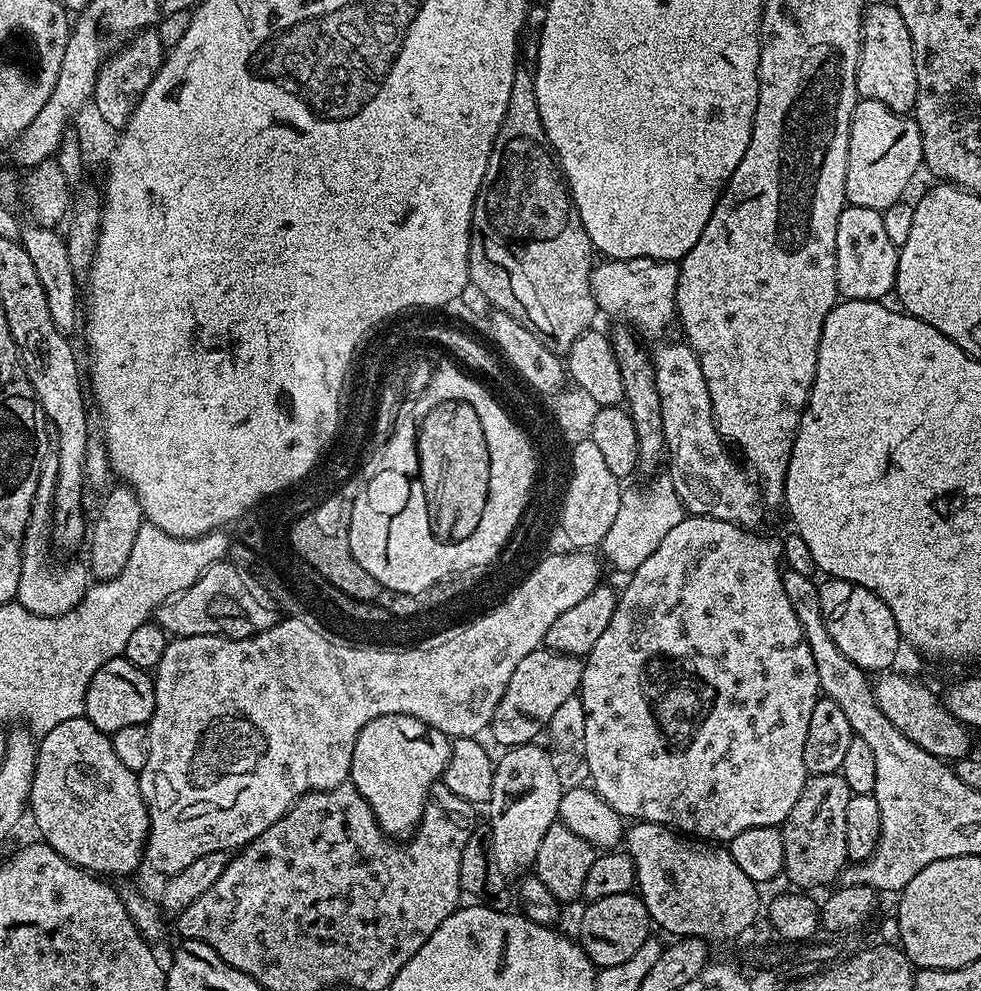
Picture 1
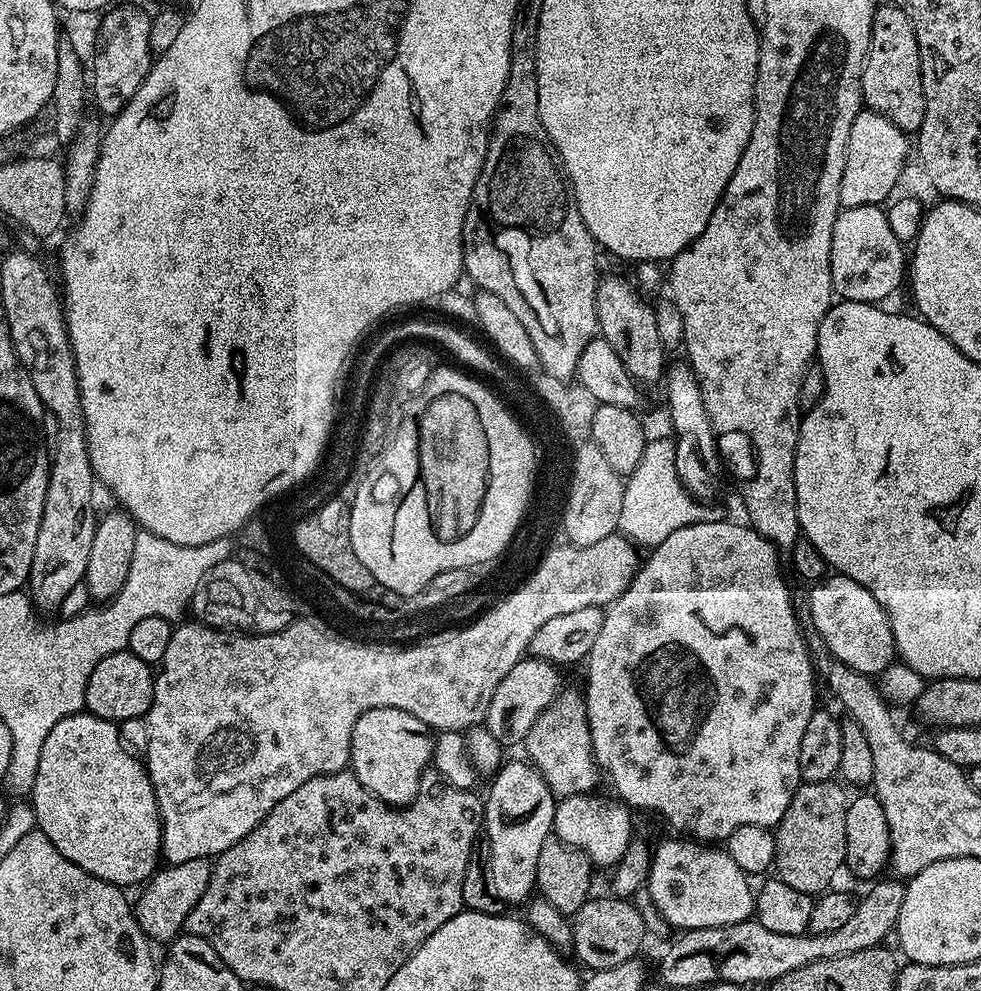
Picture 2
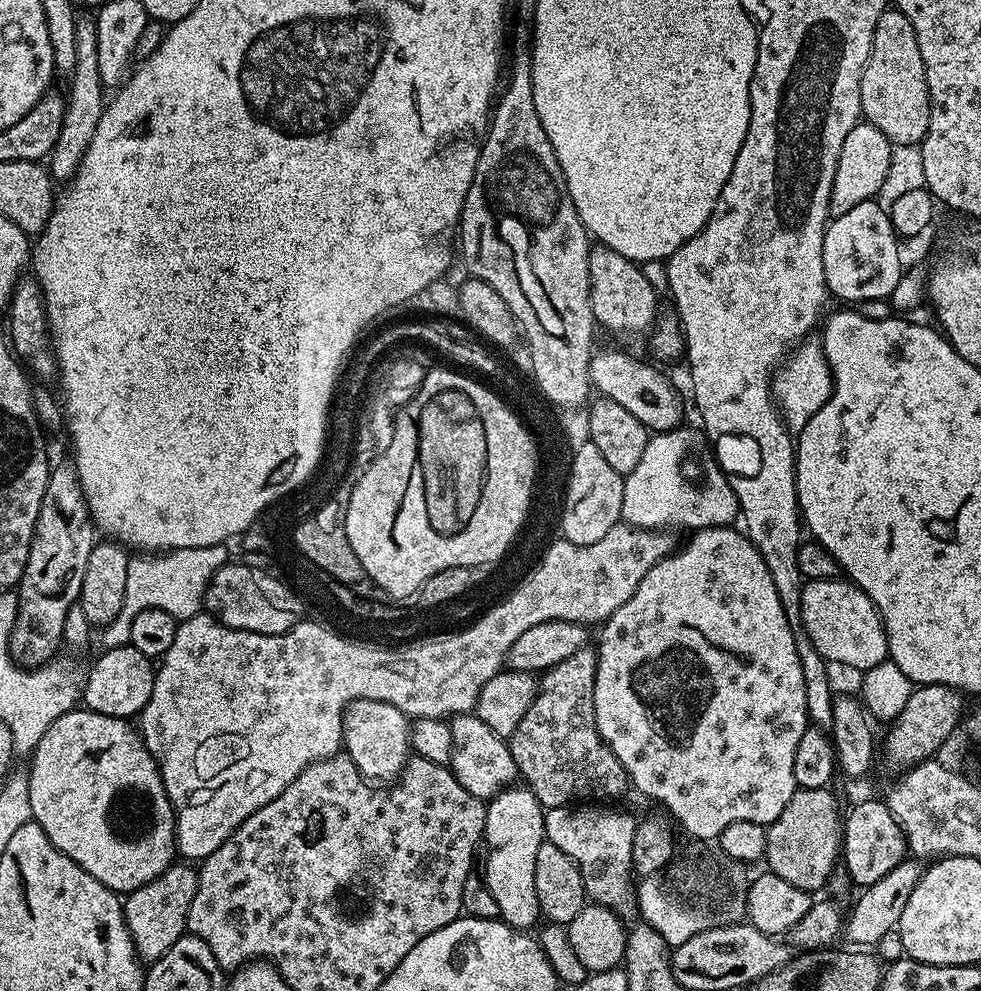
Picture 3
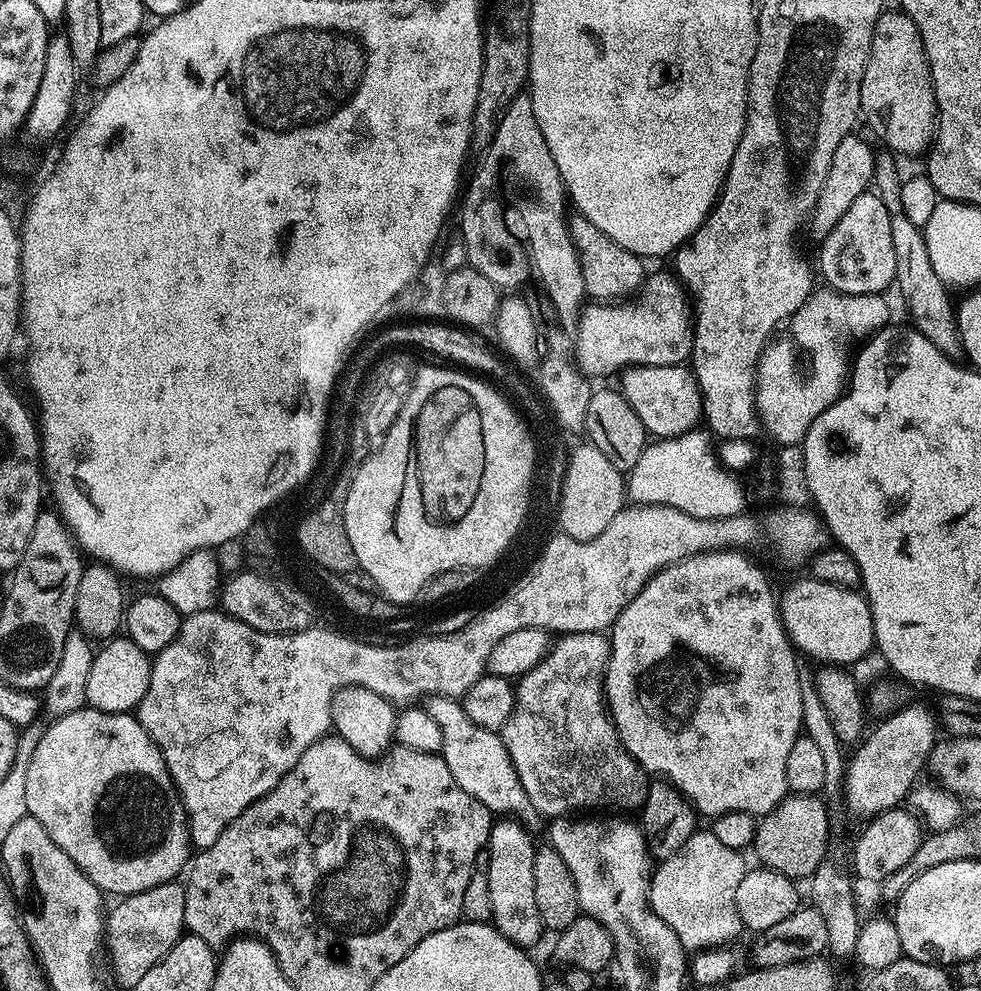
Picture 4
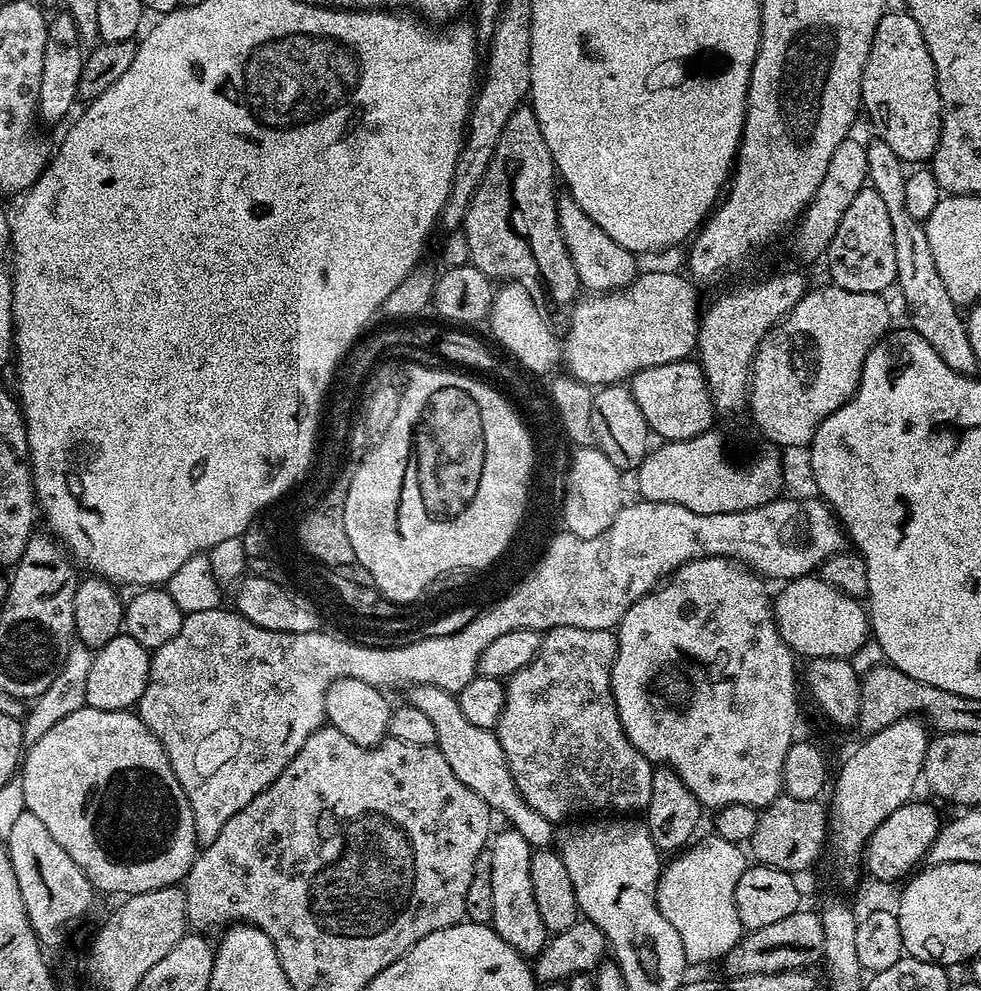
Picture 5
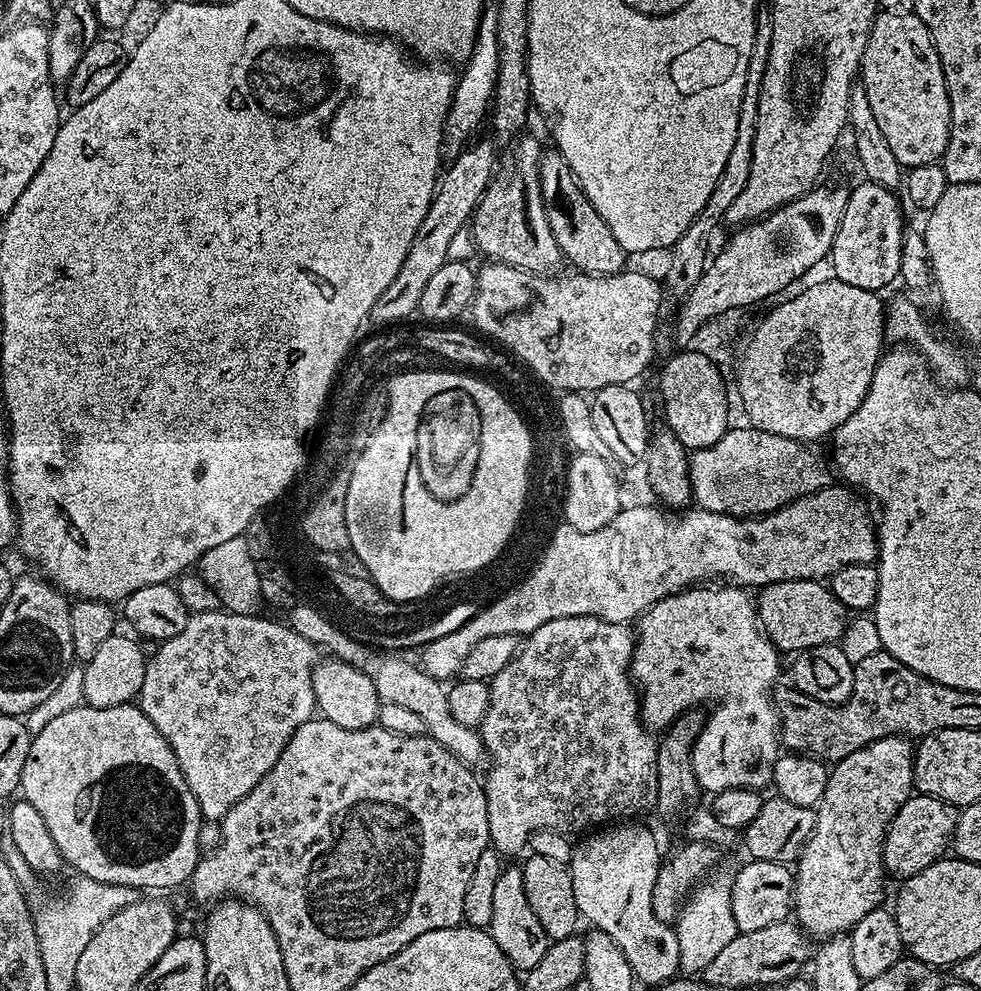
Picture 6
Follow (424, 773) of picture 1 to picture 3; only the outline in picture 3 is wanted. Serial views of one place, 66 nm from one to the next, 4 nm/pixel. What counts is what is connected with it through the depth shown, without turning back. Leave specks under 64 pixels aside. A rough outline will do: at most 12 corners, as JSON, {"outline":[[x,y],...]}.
{"outline":[[355,700],[342,748],[369,781],[392,782],[410,759],[410,717]]}

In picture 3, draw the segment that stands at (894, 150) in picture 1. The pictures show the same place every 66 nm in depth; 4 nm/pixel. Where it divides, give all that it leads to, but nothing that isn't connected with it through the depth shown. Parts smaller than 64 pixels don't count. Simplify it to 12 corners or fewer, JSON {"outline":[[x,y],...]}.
{"outline":[[873,124],[842,142],[829,217],[876,200],[894,146]]}

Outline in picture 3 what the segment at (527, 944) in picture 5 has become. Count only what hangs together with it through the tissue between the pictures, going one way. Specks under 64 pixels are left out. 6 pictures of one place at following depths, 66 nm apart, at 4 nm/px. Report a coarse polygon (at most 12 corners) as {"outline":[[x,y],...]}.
{"outline":[[527,786],[487,801],[482,875],[499,919],[541,919],[544,805]]}

